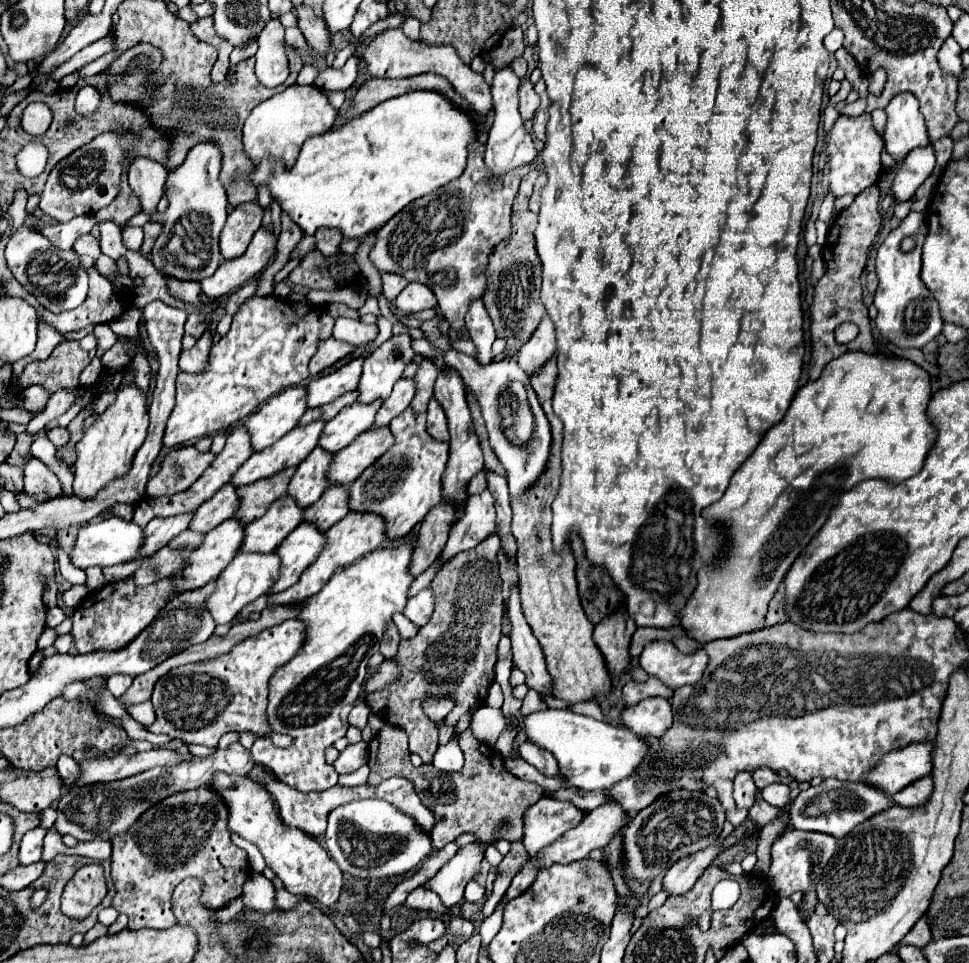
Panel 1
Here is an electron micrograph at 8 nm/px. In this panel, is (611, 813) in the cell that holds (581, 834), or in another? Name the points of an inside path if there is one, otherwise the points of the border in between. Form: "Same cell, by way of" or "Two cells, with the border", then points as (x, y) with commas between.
Same cell, by way of (598, 826)

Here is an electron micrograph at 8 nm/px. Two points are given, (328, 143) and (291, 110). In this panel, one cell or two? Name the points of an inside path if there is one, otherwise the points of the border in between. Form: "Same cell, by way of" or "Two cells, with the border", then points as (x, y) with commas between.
Two cells, with the border (293, 165), (296, 162), (298, 155), (301, 153), (302, 145), (308, 139), (311, 139), (312, 137), (318, 135), (323, 135), (324, 133), (331, 131)

